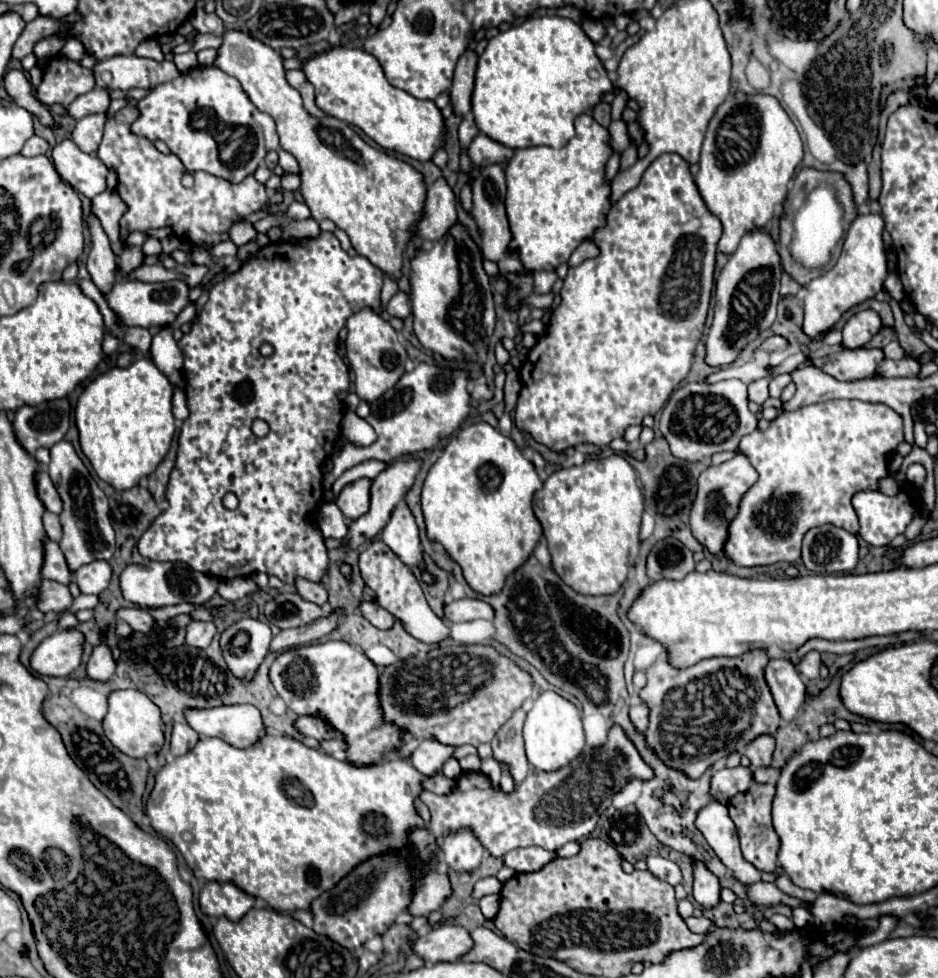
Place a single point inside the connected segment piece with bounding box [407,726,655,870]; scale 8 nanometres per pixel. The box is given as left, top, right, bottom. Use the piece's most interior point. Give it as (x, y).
(548, 809)

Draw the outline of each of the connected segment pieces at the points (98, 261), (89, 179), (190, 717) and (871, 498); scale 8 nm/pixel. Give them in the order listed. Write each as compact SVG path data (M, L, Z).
M95 214L87 216L87 228L91 234L91 250L87 258L87 272L91 274L93 284L101 290L101 294L107 294L117 284L117 264L115 254L109 246L109 238L105 230L101 228Z
M63 140L53 148L53 162L57 174L89 200L105 192L109 168L97 156L81 152L73 140Z
M231 704L217 708L187 708L187 724L201 736L215 736L237 748L255 744L263 734L263 720L251 704Z
M911 486L901 488L895 496L887 496L879 490L859 490L853 494L851 504L859 516L859 536L869 544L869 546L887 546L895 536L903 534L913 516L917 514L915 506L915 492Z

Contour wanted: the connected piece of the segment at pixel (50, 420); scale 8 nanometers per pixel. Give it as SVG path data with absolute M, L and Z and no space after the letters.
M67 398L43 402L39 406L21 406L15 412L13 428L21 446L35 454L39 446L51 448L69 430L71 404Z

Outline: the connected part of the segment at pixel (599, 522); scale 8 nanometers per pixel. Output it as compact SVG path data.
M611 454L607 458L585 460L581 466L561 468L553 472L543 488L535 492L533 510L543 526L553 570L577 592L589 592L591 596L615 594L639 554L639 526L643 514L643 494L637 486L637 472L621 454Z

